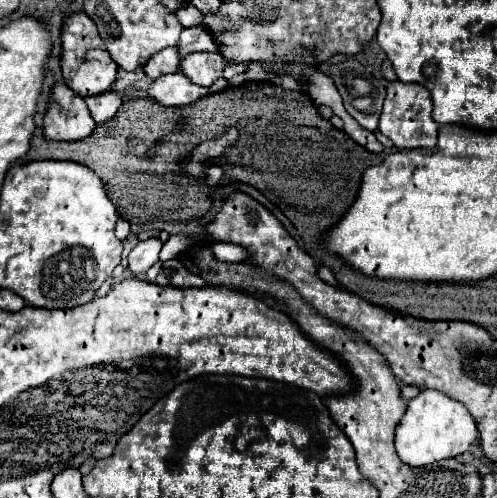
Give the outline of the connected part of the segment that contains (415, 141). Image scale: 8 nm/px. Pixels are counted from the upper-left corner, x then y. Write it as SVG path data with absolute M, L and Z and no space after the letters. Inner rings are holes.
M387 82L387 98L379 118L379 130L399 150L433 148L437 144L437 122L431 118L431 94L425 86L413 82Z

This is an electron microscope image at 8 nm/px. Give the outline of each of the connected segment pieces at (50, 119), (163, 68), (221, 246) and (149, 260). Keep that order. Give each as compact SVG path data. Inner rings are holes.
M55 84L53 98L43 120L43 134L49 140L69 142L83 140L95 132L95 120L91 118L85 100L77 96L65 84Z
M177 46L165 48L165 50L157 52L145 64L145 74L151 80L157 80L163 74L171 74L171 72L179 72L179 70L181 70L181 54L179 54L179 48Z
M211 242L211 250L219 262L245 262L249 254L239 244L229 242Z
M149 238L139 242L129 254L129 270L135 274L147 272L155 262L159 262L161 248L163 248L163 242L159 238Z

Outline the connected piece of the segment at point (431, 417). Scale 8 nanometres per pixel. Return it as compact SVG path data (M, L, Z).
M421 390L419 396L409 400L407 412L395 432L395 448L399 458L409 466L427 466L443 458L453 458L469 450L479 438L473 416L457 400L447 398L437 390Z

